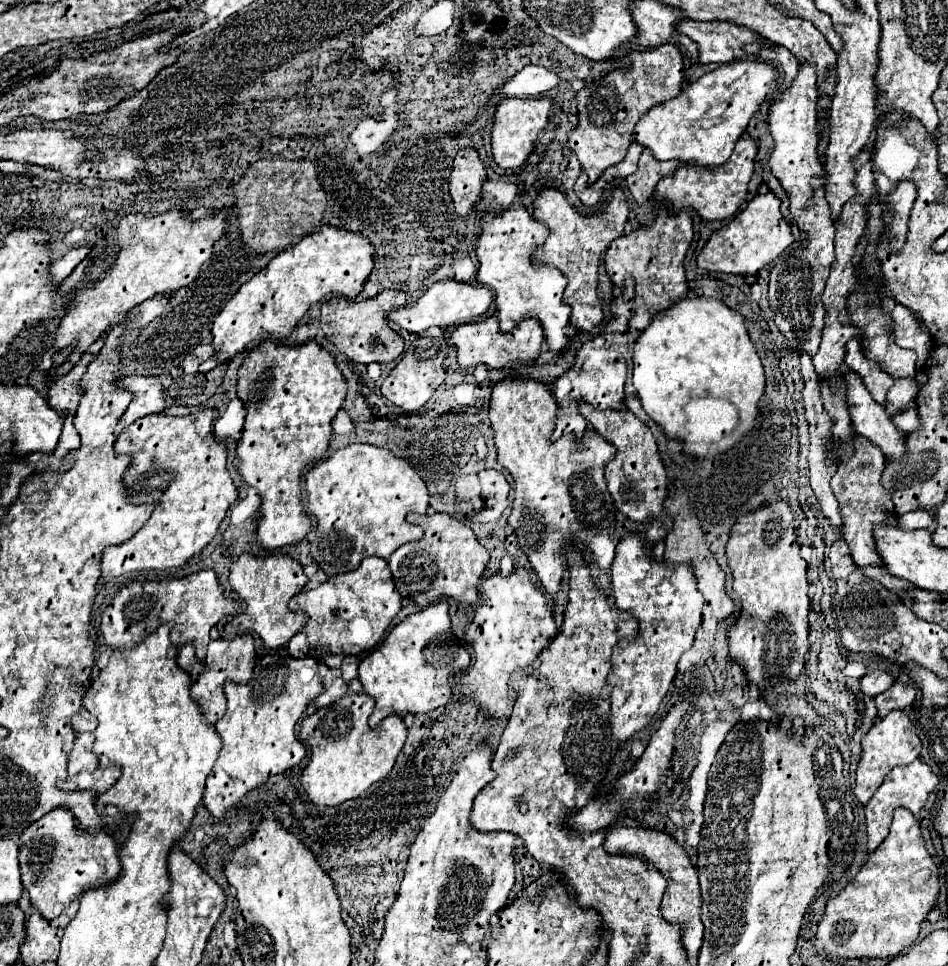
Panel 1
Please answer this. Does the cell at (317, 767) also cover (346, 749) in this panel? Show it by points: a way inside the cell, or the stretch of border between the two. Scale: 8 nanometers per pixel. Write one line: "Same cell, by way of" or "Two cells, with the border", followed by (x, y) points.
Same cell, by way of (332, 754)

